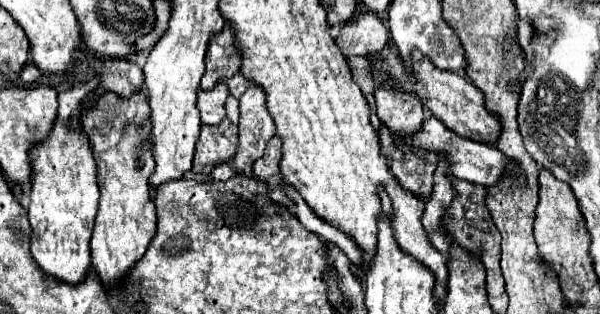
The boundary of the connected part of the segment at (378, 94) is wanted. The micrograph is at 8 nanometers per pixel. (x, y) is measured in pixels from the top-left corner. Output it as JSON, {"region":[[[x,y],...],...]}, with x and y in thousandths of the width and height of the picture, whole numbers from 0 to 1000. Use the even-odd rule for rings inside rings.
{"region":[[[628,280],[622,293],[628,325],[632,382],[645,389],[655,414],[672,414],[672,427],[685,427],[685,414],[698,414],[698,389],[705,389],[705,331],[682,306],[665,299],[658,287]]]}

